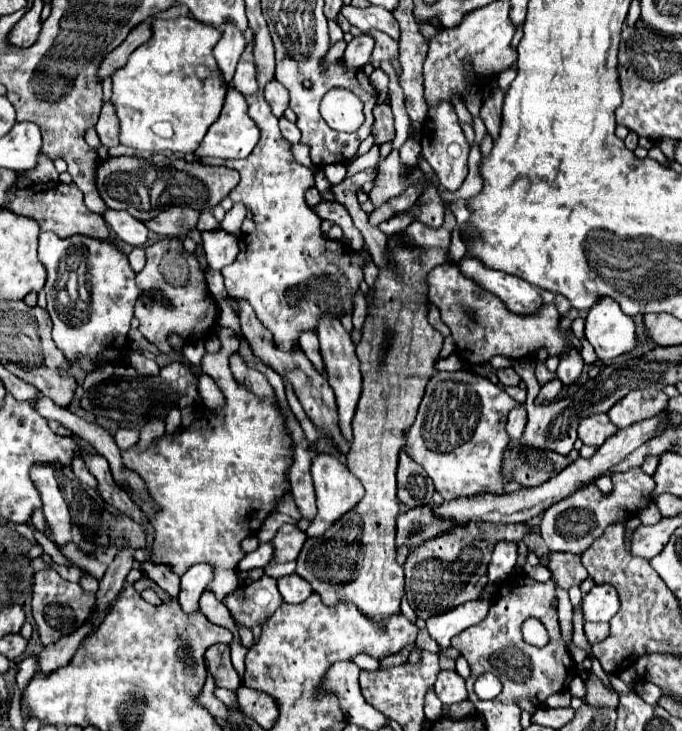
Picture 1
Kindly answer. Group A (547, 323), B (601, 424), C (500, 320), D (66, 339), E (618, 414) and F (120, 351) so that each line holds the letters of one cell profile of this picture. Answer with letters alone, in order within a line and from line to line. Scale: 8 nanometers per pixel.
A C
B
D F
E

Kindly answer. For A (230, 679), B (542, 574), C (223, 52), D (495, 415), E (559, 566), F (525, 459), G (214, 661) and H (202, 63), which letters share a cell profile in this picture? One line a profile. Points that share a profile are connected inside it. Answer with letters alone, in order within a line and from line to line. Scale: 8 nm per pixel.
A G
B
C
D
E
F
H

